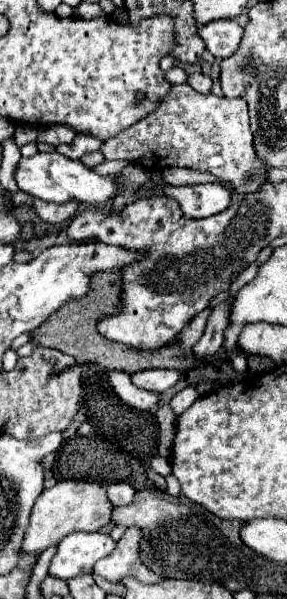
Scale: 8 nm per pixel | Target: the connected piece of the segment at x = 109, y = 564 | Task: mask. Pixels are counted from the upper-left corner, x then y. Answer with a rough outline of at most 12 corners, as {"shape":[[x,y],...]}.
{"shape":[[127,529],[115,551],[95,565],[95,573],[115,583],[133,575],[143,583],[163,577],[139,559],[141,531]]}

